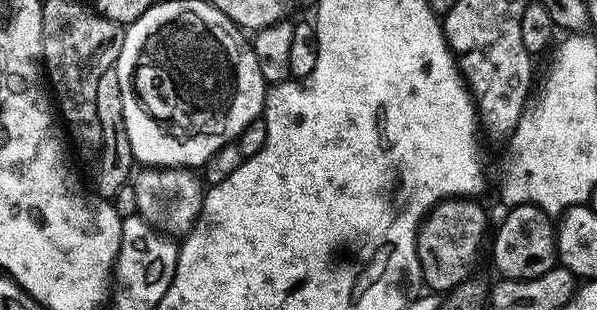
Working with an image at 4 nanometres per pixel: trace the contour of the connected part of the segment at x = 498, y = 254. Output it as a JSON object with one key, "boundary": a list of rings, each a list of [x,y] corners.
{"boundary":[[[533,204],[510,207],[504,212],[505,220],[497,227],[497,236],[493,239],[493,263],[497,266],[497,275],[506,279],[530,279],[543,277],[552,267],[558,266],[557,229],[554,220],[541,208]]]}

